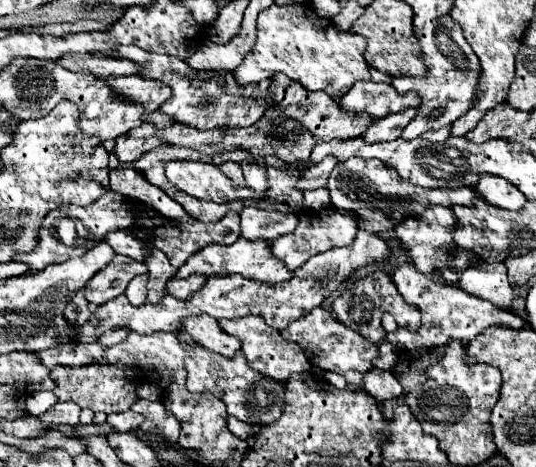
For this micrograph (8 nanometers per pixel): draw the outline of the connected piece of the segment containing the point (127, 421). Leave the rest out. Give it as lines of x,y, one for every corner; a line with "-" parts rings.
133,411
115,413
115,415
109,415
109,417
107,417
107,423
109,423
113,429
117,429
117,431
133,431
133,429
137,429
143,421
145,421
145,417
139,415
139,413
133,413

